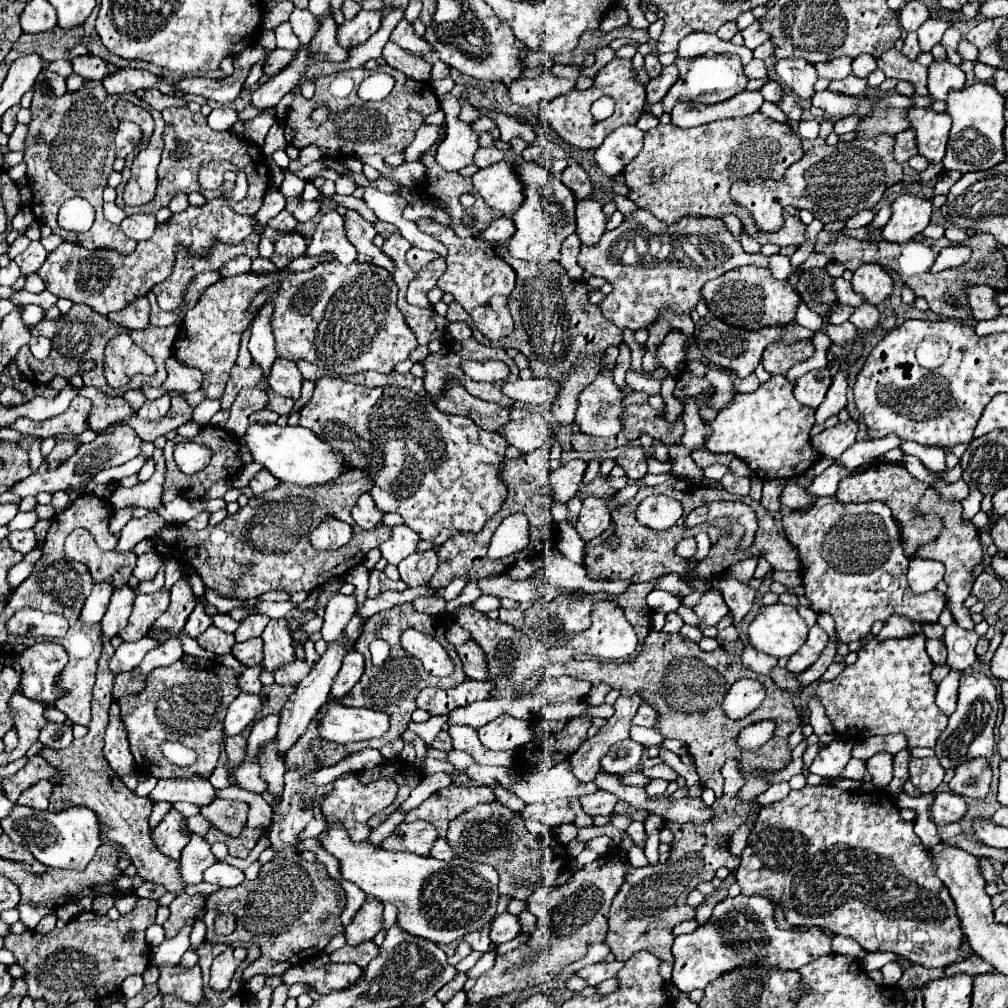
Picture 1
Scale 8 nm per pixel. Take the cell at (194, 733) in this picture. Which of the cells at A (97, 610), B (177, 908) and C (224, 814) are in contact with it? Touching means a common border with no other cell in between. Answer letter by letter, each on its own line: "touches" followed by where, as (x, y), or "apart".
A: apart
B: apart
C: apart

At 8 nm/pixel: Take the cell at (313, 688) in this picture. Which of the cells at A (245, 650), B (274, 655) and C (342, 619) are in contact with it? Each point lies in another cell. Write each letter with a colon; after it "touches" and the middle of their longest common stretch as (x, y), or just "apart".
A: apart
B: apart
C: touches (336, 642)

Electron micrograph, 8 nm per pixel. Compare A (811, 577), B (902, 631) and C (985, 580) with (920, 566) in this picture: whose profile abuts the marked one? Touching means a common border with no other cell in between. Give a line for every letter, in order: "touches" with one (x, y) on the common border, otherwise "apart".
A: touches (909, 584)
B: apart
C: apart

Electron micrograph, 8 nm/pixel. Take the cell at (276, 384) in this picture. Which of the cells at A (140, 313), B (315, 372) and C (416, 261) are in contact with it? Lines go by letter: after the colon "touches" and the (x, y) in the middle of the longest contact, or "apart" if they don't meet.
A: apart
B: touches (299, 370)
C: apart

